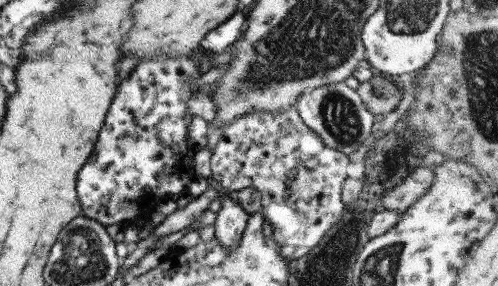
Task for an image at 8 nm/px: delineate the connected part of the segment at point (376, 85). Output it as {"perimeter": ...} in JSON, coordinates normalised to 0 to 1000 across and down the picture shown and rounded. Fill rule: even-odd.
{"perimeter":[[[767,255],[765,266],[749,266],[743,280],[723,290],[717,325],[725,336],[731,371],[749,402],[773,406],[799,371],[807,325],[787,290],[781,262]]]}

